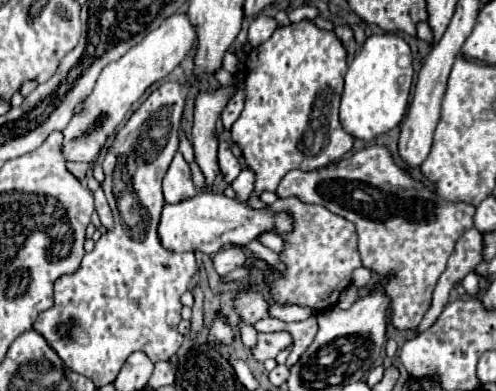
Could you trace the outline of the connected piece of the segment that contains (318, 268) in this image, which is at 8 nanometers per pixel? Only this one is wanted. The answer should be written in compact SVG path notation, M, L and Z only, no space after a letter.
M299 197L277 199L271 207L273 213L289 213L293 217L293 231L281 235L285 241L283 257L285 271L277 271L269 267L263 259L253 259L253 267L261 271L271 271L265 275L265 285L277 305L301 305L311 307L313 311L333 309L341 297L341 293L351 285L353 271L361 267L359 251L357 251L357 233L355 225L331 213L321 205L303 203Z

